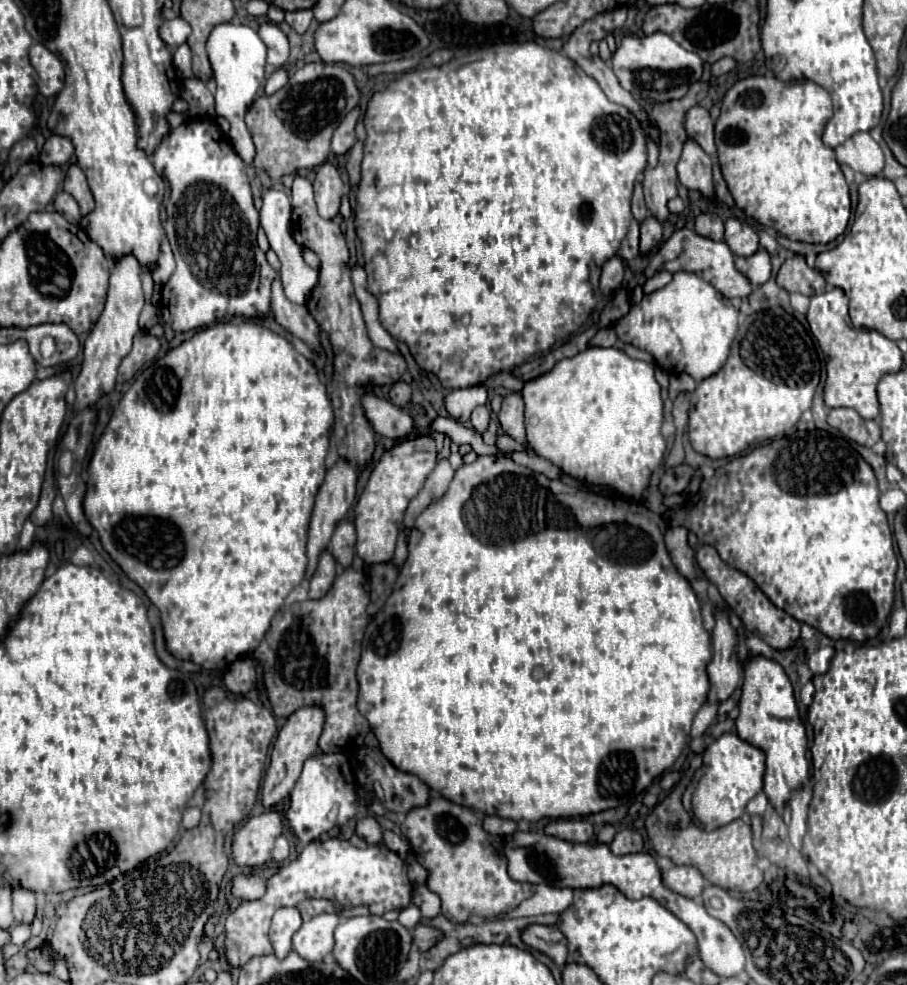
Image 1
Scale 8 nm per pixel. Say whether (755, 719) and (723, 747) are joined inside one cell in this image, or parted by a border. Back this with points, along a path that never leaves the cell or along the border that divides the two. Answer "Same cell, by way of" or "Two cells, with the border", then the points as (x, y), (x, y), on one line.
Two cells, with the border (735, 731), (743, 741), (758, 747), (766, 755), (763, 790)

